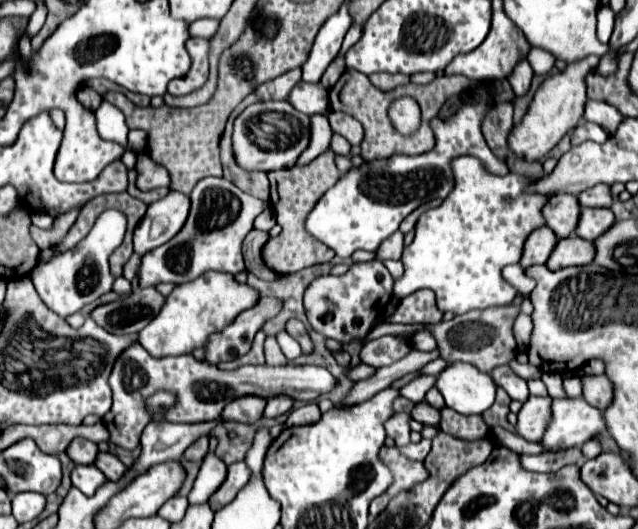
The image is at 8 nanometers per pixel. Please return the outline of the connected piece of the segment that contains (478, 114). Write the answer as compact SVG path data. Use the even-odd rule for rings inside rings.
M482 81L476 87L472 87L468 91L470 99L464 101L458 111L454 115L450 115L448 119L440 119L434 117L430 119L432 123L432 131L436 137L436 147L428 153L416 155L416 157L406 157L406 155L392 155L390 159L378 159L378 161L368 161L362 163L360 167L352 167L348 173L344 173L338 183L334 187L330 187L322 199L316 203L316 207L312 209L312 213L306 219L306 229L320 239L322 243L326 243L330 249L336 251L338 257L350 257L356 249L366 249L366 251L376 251L378 245L382 243L382 239L390 237L394 231L398 231L398 225L416 209L424 203L424 199L428 197L428 201L432 199L446 199L450 195L450 191L454 189L454 175L450 171L450 163L456 157L462 155L470 155L476 157L478 161L482 161L482 165L486 167L486 171L494 173L494 175L508 175L508 167L504 161L500 161L498 157L492 155L490 147L486 145L482 131L480 131L480 123L484 119L484 115L492 109L494 105L494 95L492 95L492 87L490 81Z

